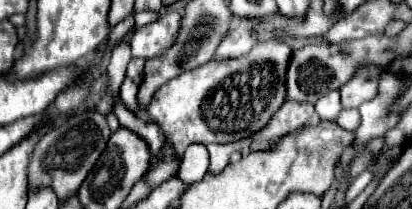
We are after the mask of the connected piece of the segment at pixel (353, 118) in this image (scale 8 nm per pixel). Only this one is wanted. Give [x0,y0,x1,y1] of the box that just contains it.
[337,109,359,131]

